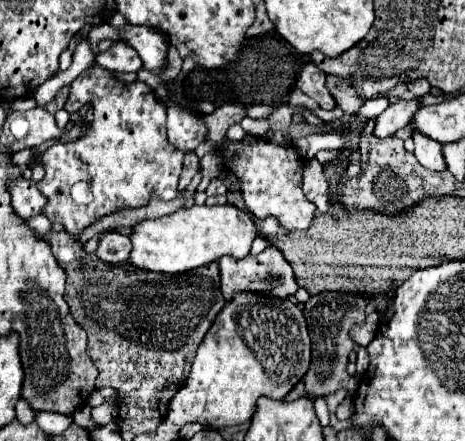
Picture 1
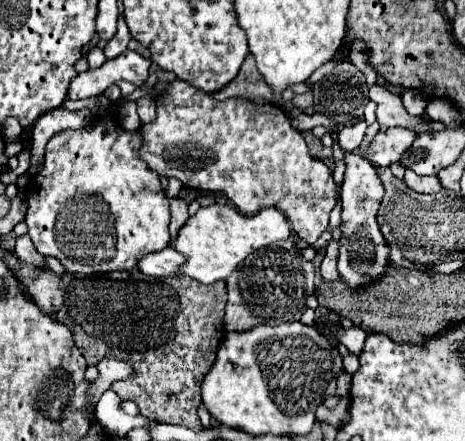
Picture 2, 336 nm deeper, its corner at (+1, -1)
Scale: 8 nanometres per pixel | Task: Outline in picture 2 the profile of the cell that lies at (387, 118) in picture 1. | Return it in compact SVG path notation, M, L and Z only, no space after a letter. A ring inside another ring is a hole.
M360 121L352 127L344 127L340 131L340 137L338 137L338 143L344 151L358 151L364 135L366 135L366 129L368 129L368 123L366 121Z

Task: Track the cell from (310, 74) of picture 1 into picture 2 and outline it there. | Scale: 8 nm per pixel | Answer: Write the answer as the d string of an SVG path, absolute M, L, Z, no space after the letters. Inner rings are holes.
M342 151L342 153L344 153L344 163L346 163L346 173L344 173L344 183L342 183L344 211L342 211L342 237L340 237L342 247L340 247L340 257L338 257L338 273L350 287L358 289L362 285L368 285L376 277L380 277L388 265L390 251L386 249L386 241L376 223L376 211L380 207L384 187L372 163L368 163L358 153L350 153L350 151Z

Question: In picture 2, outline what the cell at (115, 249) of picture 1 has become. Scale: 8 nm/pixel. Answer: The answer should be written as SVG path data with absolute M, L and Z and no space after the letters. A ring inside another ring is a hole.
M166 247L156 253L148 253L138 261L138 269L150 277L168 277L172 273L180 273L178 267L182 265L184 257L176 253L172 247Z

